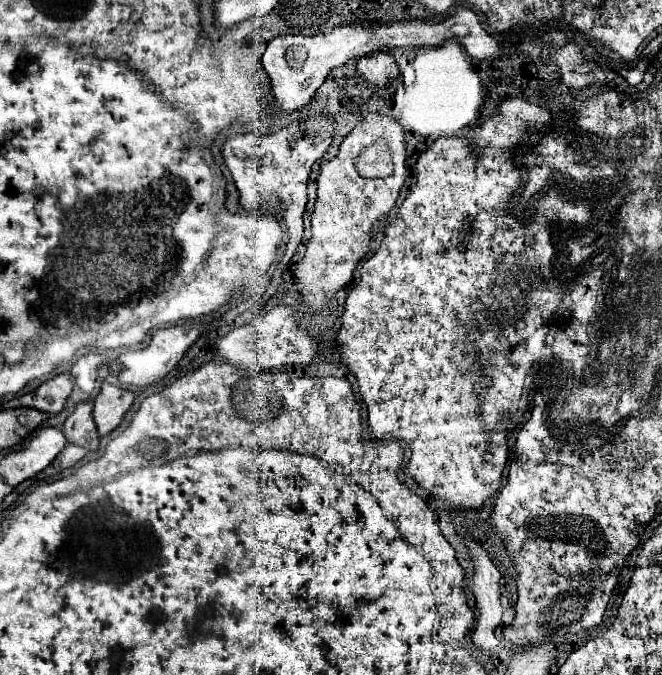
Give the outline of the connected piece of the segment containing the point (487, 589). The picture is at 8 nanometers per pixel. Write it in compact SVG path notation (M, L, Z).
M466 538L468 548L474 556L474 576L470 582L470 590L476 598L478 608L478 622L476 630L472 634L472 642L480 650L492 650L498 646L498 638L494 636L494 630L500 626L502 606L500 606L500 572L488 558L486 550L476 544L474 540Z

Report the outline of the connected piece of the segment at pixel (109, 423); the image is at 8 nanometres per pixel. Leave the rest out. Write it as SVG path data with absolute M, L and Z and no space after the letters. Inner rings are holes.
M104 384L100 394L94 400L92 416L98 428L100 436L110 434L122 420L122 416L128 412L128 408L134 402L134 394L128 390L122 390L118 386Z

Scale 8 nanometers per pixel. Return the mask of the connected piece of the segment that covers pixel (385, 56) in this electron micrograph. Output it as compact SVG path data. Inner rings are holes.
M372 52L368 56L362 56L356 60L356 66L358 76L374 86L388 86L400 74L396 60L388 52Z

